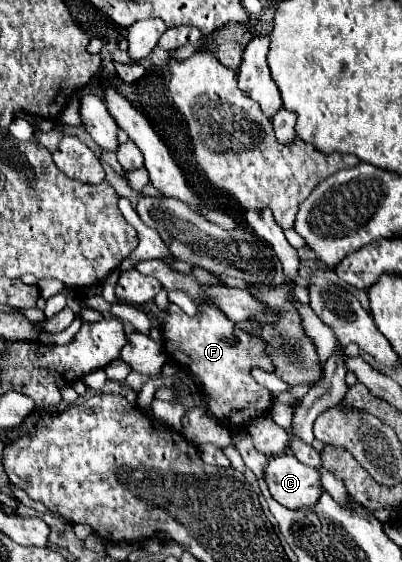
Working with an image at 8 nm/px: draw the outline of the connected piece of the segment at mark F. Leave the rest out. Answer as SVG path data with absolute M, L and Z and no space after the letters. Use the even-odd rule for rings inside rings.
M148 301L144 303L144 311L150 317L160 319L162 337L168 345L164 347L166 355L178 361L178 365L190 369L190 373L200 381L204 407L210 411L214 419L218 419L224 427L240 429L246 423L270 413L274 397L266 387L258 385L252 377L254 367L268 373L276 371L270 355L266 353L268 343L264 339L238 329L236 323L228 319L214 303L198 305L196 317L186 315L174 303L170 303L166 311L160 311L154 301ZM232 423L236 427L232 427Z

